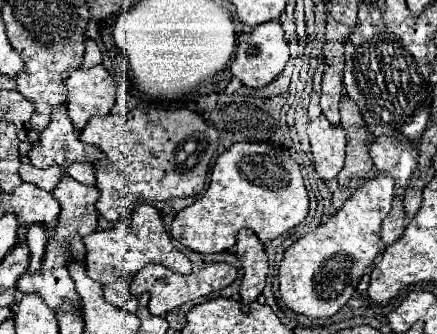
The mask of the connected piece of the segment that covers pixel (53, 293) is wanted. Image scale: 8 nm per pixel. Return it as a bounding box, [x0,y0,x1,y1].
[17,176,99,312]

